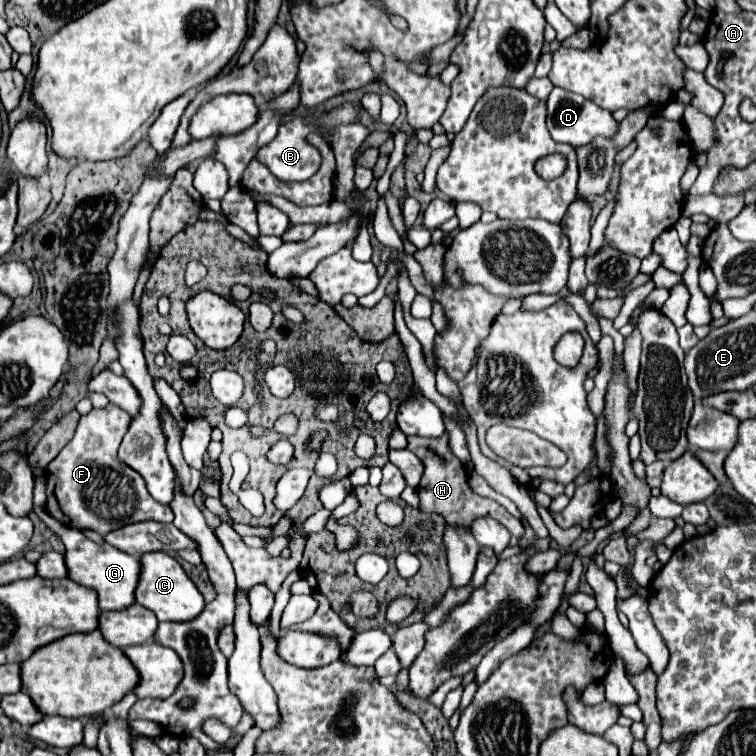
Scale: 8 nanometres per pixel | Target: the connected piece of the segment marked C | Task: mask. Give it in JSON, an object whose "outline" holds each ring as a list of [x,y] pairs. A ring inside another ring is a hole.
{"outline":[[[147,552],[147,556],[141,556],[141,576],[135,590],[135,602],[153,610],[159,622],[185,622],[193,620],[203,608],[203,596],[195,588],[195,584],[189,580],[181,564],[171,558],[165,552]]]}

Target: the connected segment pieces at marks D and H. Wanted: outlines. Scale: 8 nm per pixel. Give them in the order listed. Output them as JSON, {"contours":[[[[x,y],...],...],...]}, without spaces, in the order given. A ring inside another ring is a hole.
{"contours":[[[[553,88],[547,100],[547,128],[553,140],[567,142],[571,146],[583,146],[589,144],[595,136],[613,136],[617,122],[613,120],[609,110],[599,108],[591,100],[585,100],[583,96],[567,92],[563,88]]],[[[443,434],[441,438],[419,438],[419,436],[409,436],[409,450],[413,454],[417,454],[423,464],[425,464],[425,472],[421,476],[421,482],[417,486],[419,492],[419,510],[424,513],[432,512],[445,516],[447,524],[459,524],[461,528],[471,528],[473,520],[477,520],[477,516],[493,516],[495,520],[499,520],[499,524],[503,524],[513,538],[523,538],[523,524],[513,518],[501,504],[497,504],[491,498],[483,498],[479,494],[475,494],[471,490],[471,486],[467,484],[467,472],[463,468],[463,464],[451,454],[449,446],[447,446],[447,434]]]]}

